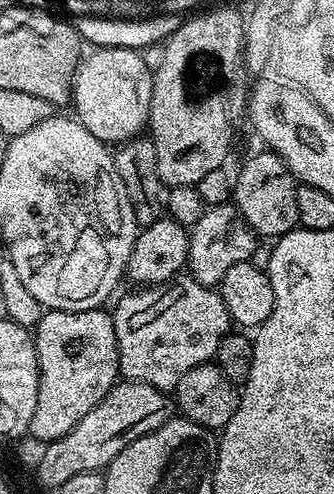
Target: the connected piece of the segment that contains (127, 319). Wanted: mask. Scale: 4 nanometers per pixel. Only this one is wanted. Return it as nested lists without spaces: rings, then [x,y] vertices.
[[[181,274],[164,284],[132,291],[136,292],[122,297],[110,312],[123,379],[172,390],[186,370],[215,361],[222,338],[233,327],[226,302],[222,302],[216,288],[208,288],[191,275]]]

